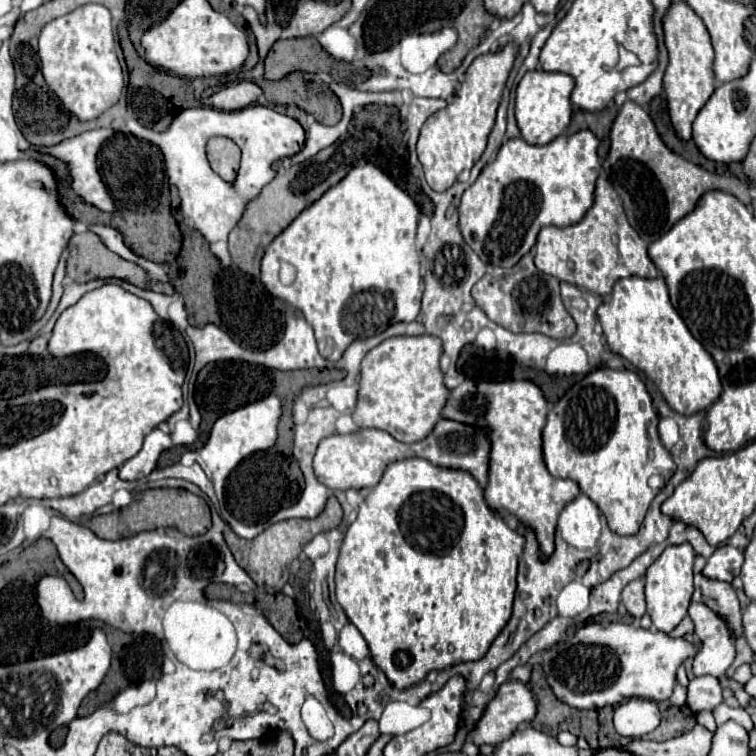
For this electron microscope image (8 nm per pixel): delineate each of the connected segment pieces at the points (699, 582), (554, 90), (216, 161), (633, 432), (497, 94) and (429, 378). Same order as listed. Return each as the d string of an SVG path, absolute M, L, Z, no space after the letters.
M695 574L693 602L705 602L709 608L715 608L719 616L725 616L725 620L729 620L729 628L733 628L735 636L741 636L741 608L737 594L729 582Z
M543 70L527 72L515 92L515 118L521 130L521 138L529 144L543 146L561 136L571 120L571 92L573 78L569 74Z
M215 136L207 142L207 160L211 168L225 180L229 182L231 176L237 174L237 158L241 156L239 146L223 136Z
M599 368L579 380L547 415L543 456L549 472L555 478L575 480L619 536L639 532L647 508L657 496L647 480L653 474L671 478L675 472L675 462L659 440L657 422L659 416L639 376L609 368Z
M509 44L503 50L489 52L473 60L453 102L429 116L429 120L423 124L417 142L417 156L425 172L425 180L435 192L447 190L457 180L461 170L471 168L481 158L515 56L517 46Z
M395 336L369 350L361 362L361 374L359 374L361 380L359 380L357 406L353 410L353 422L359 428L385 430L395 440L407 444L423 440L433 430L433 424L437 424L437 420L441 418L441 408L445 406L445 400L449 396L449 390L443 384L439 356L441 356L441 340L437 336Z

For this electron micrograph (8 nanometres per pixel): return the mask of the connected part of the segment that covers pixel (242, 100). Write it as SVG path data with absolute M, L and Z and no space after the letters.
M230 82L217 94L209 96L205 100L205 104L213 106L217 110L233 112L233 110L241 110L241 108L247 108L247 106L255 104L261 94L263 94L261 88L257 84L253 84L253 82Z

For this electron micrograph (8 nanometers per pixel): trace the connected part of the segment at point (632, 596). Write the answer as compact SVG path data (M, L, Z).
M633 580L629 582L625 588L623 588L623 594L621 594L621 602L623 606L627 608L627 612L639 620L643 614L645 614L645 580Z

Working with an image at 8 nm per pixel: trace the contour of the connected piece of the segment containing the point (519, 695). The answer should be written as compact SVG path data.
M509 680L499 686L497 696L489 702L477 728L471 732L471 740L477 746L493 744L511 738L523 722L533 722L537 714L537 698L529 684Z

